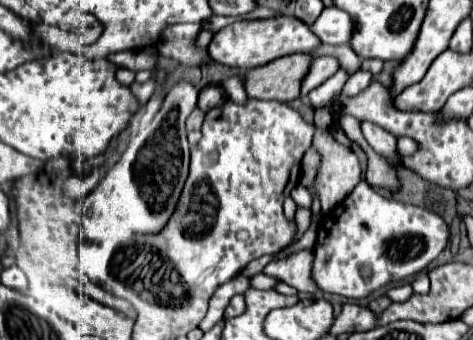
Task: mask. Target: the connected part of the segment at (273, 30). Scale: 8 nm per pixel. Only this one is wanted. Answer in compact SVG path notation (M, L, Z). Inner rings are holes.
M274 16L274 18L264 18L264 20L242 20L242 22L234 22L218 30L212 36L212 42L208 44L208 52L210 52L210 58L218 64L234 66L240 70L250 70L250 68L268 64L276 58L288 56L288 54L308 52L316 46L320 46L320 40L298 18Z

